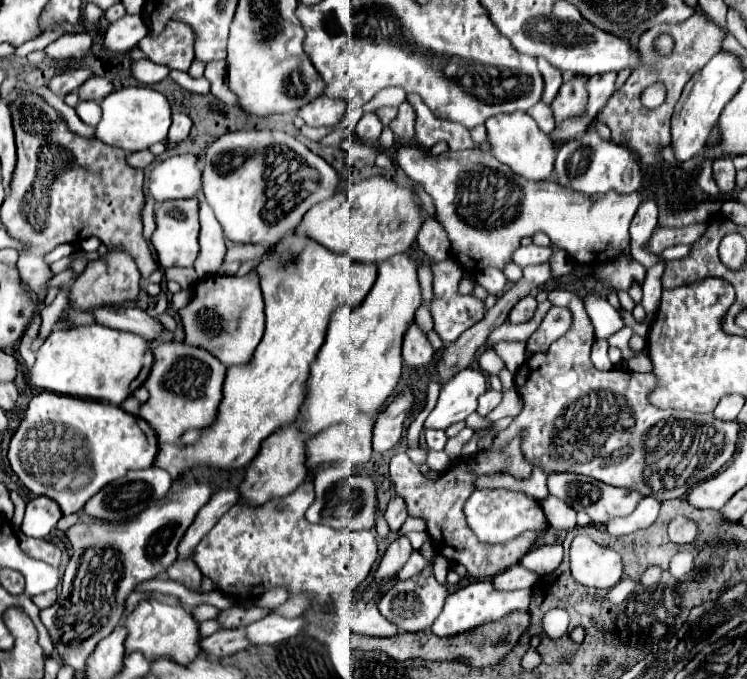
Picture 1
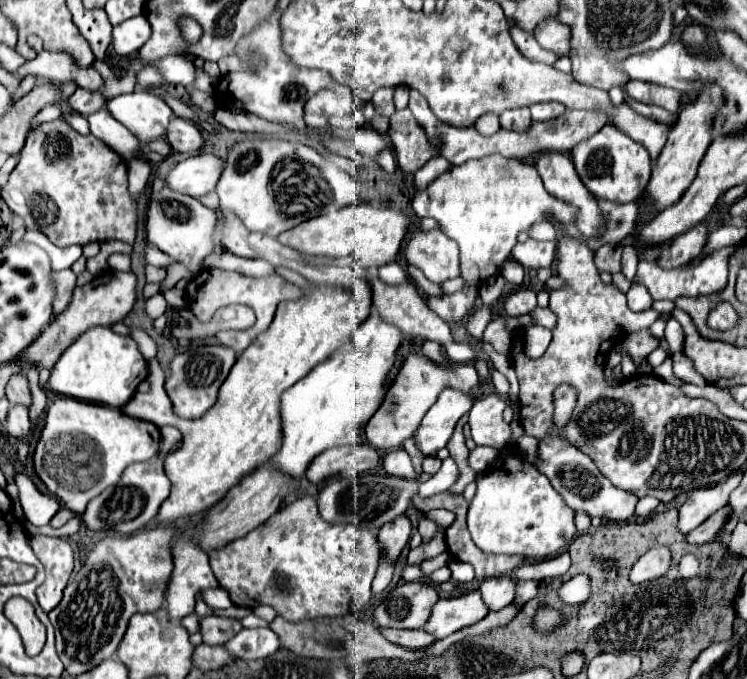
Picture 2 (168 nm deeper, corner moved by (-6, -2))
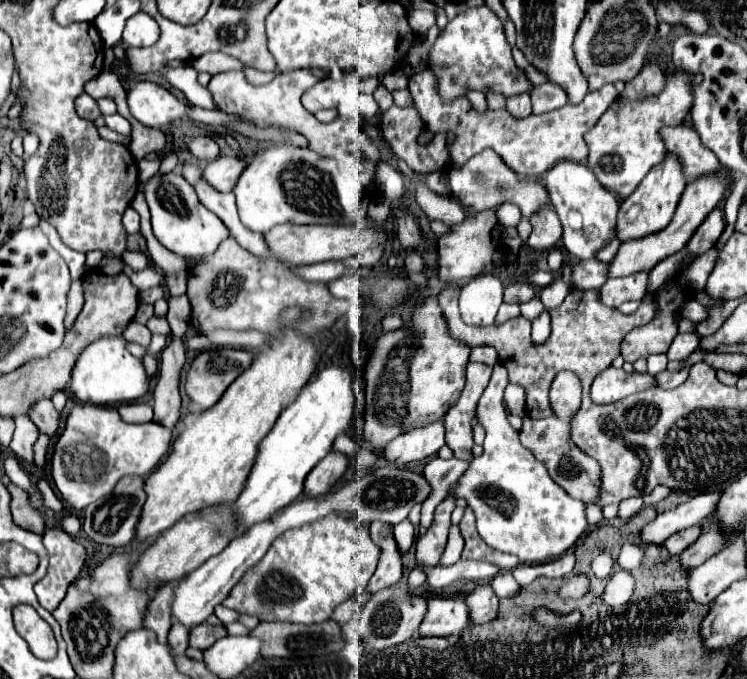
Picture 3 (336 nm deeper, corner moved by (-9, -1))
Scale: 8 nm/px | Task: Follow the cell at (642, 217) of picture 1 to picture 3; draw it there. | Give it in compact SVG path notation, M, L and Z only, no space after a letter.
M672 69L672 73L668 75L668 83L658 97L644 99L644 101L620 99L612 103L608 111L600 117L596 127L592 127L592 131L584 135L586 145L590 149L586 165L596 175L596 179L602 183L602 187L616 193L620 199L626 199L628 193L636 189L642 175L646 175L656 163L664 159L666 147L658 131L664 125L672 123L672 119L676 119L678 125L684 121L686 113L692 107L692 93L690 93L692 81L698 83L700 77L696 75L694 79L690 79L684 71Z

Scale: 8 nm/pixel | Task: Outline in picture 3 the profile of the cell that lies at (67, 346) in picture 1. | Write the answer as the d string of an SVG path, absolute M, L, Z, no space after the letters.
M102 337L90 343L80 353L72 369L70 391L82 403L94 403L94 405L126 403L126 401L140 399L148 391L148 377L144 373L142 359L136 359L126 349L124 337Z

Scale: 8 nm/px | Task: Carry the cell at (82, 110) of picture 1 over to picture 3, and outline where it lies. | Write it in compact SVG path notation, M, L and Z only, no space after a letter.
M118 113L106 115L104 121L106 121L106 127L108 127L108 129L112 129L112 131L124 135L124 137L130 135L130 123L128 123L128 119L124 119L122 115L118 115Z

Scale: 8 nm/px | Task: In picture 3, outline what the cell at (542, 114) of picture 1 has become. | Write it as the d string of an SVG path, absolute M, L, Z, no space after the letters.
M544 83L538 85L536 91L532 91L532 111L534 113L546 113L560 109L568 103L568 93L556 85L556 83Z

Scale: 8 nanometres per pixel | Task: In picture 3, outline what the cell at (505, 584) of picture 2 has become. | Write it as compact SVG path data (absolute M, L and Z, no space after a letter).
M490 585L476 587L472 593L466 595L464 599L470 609L470 623L486 623L492 621L498 613L498 603L500 599L492 591Z

